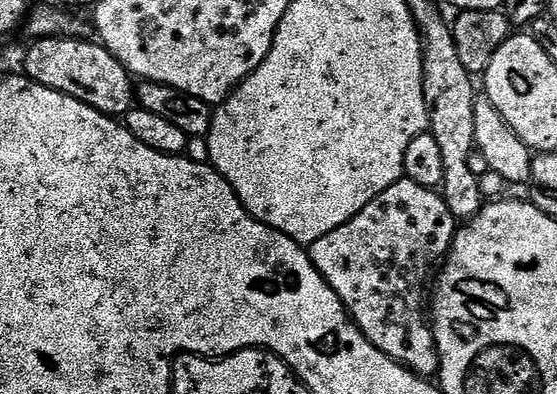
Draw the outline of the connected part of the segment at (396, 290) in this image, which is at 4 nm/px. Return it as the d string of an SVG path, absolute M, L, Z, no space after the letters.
M400 180L388 191L376 195L364 211L360 211L344 227L328 231L324 239L316 239L308 252L320 275L336 291L342 305L361 333L384 355L399 361L420 377L433 378L438 371L438 352L434 346L434 330L428 320L428 293L422 288L429 286L436 266L450 252L454 241L456 218L444 203L441 192L420 187L420 183Z

